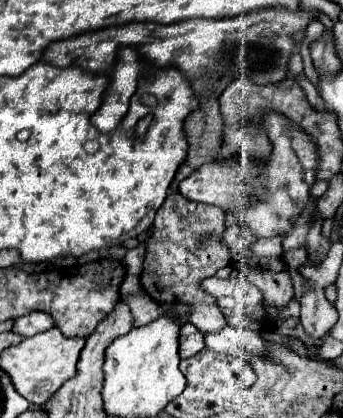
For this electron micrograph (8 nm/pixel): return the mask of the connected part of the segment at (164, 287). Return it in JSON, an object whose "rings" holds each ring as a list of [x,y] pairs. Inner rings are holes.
{"rings":[[[169,194],[163,206],[157,210],[153,222],[153,234],[145,242],[145,262],[141,272],[141,284],[147,294],[157,302],[187,302],[193,306],[189,322],[195,324],[203,334],[213,334],[225,328],[227,320],[219,312],[215,298],[199,288],[199,282],[213,276],[219,268],[231,262],[229,248],[221,242],[221,232],[225,228],[225,212],[217,206],[199,204],[187,200],[181,194]],[[199,240],[219,240],[199,242]]]}

